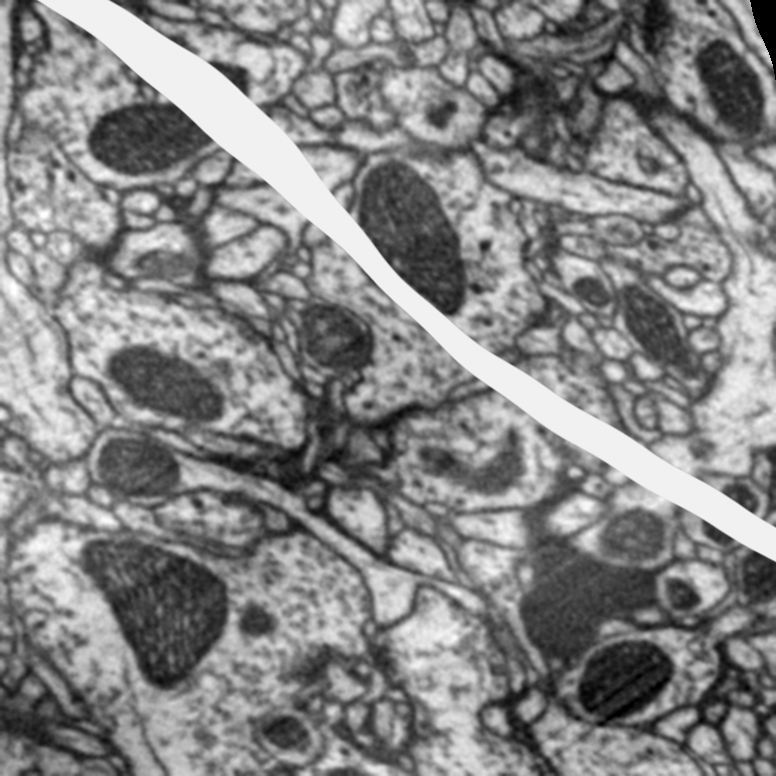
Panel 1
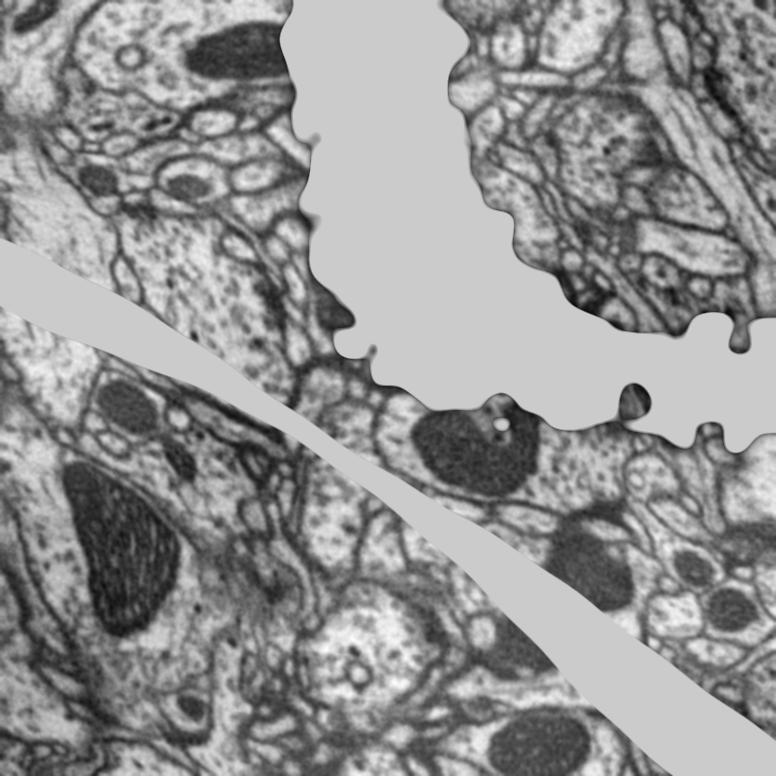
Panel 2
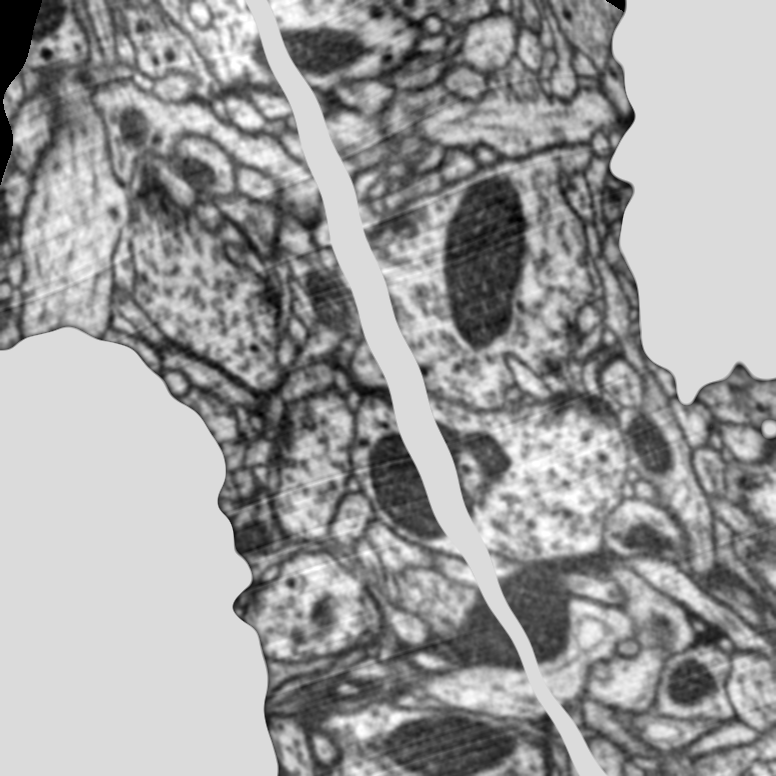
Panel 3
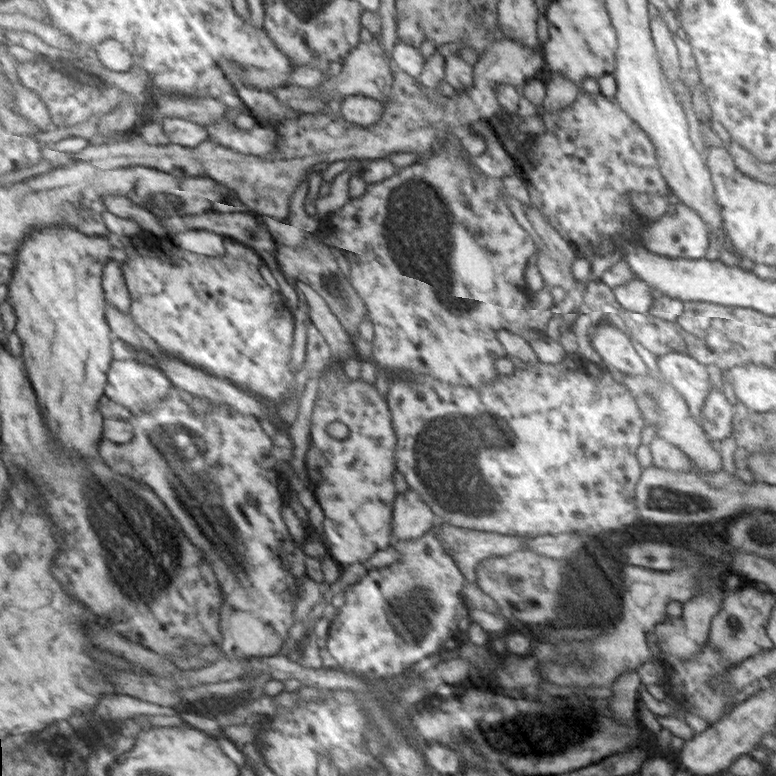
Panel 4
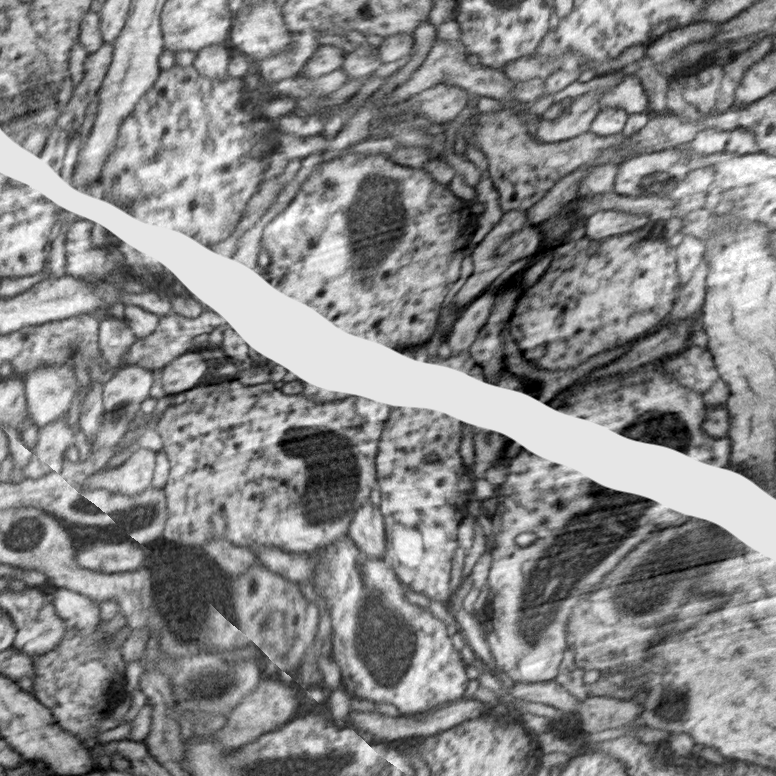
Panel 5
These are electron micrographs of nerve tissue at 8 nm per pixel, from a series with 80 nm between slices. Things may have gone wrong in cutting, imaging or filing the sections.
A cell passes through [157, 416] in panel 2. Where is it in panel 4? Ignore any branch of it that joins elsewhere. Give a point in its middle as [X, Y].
[139, 387]

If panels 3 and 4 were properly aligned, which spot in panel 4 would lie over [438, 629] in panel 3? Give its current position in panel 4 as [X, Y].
[522, 612]

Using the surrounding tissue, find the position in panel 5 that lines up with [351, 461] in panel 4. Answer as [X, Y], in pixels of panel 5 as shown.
[418, 487]

